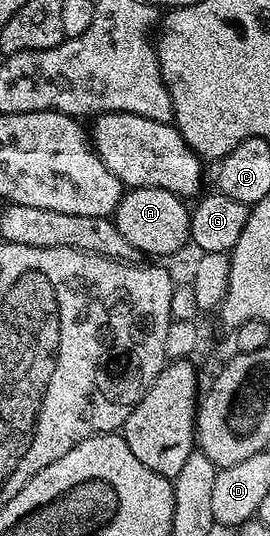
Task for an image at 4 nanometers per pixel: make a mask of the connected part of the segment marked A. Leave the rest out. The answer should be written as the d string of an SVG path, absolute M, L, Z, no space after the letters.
M135 187L122 194L115 212L115 222L119 233L123 233L123 237L127 237L127 241L131 241L131 245L135 245L135 249L139 249L142 256L173 255L184 243L190 242L190 214L191 211L186 200L182 199L180 195L167 193L167 189L159 189L158 187Z

